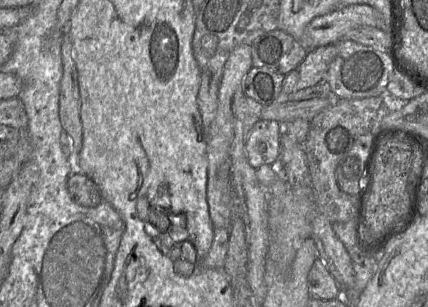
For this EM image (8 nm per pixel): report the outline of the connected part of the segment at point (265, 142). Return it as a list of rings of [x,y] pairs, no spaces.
[[[259,120],[246,141],[246,156],[257,169],[275,163],[281,153],[281,124],[274,120]]]

